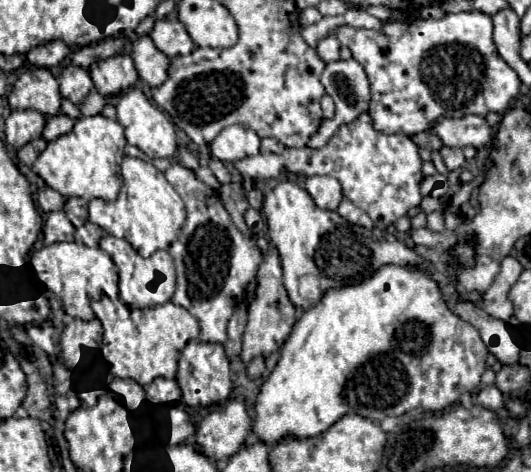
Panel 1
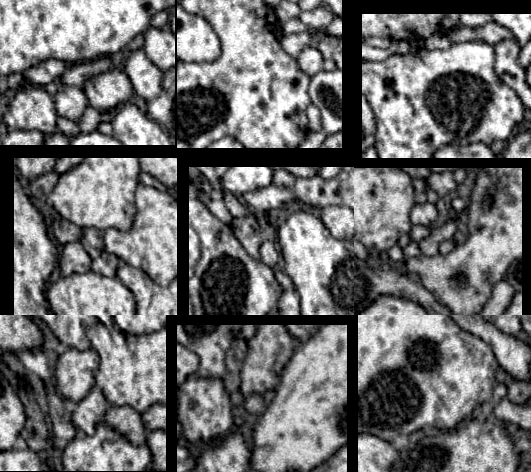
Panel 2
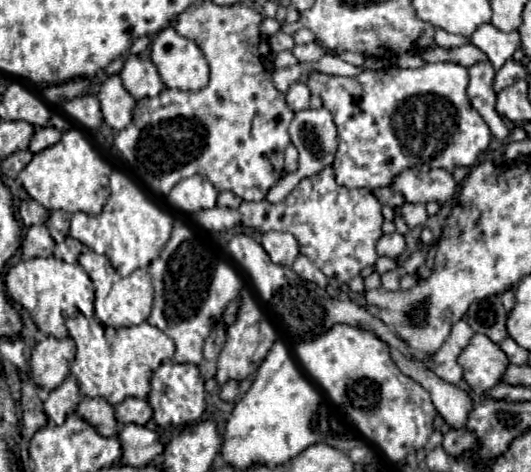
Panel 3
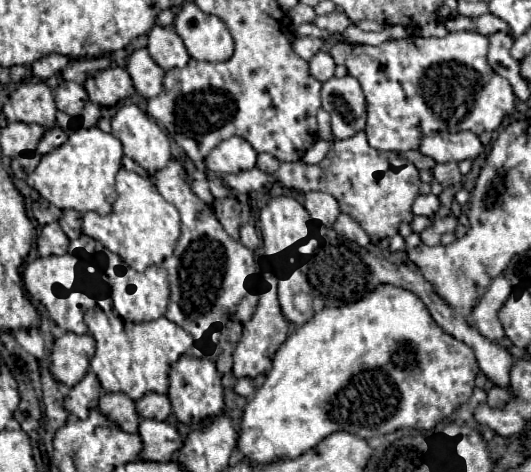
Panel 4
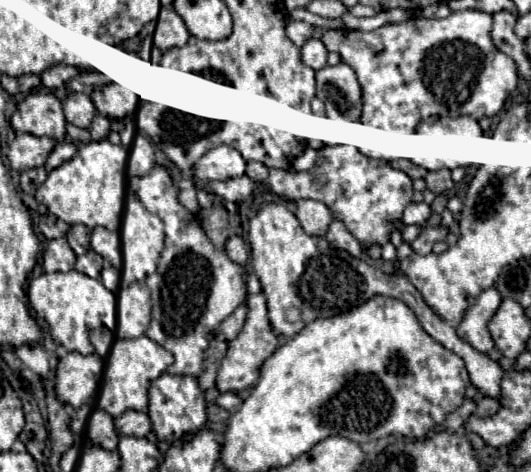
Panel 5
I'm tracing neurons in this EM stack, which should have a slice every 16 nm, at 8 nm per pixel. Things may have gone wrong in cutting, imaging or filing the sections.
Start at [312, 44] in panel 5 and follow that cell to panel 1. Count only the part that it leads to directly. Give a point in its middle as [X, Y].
[329, 50]

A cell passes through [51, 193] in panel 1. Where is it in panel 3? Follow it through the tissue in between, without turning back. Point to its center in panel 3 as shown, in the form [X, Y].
[33, 214]

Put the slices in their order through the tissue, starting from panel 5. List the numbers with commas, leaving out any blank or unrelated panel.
5, 4, 2, 3, 1

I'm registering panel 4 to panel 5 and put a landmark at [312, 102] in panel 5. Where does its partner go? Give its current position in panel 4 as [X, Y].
[318, 114]

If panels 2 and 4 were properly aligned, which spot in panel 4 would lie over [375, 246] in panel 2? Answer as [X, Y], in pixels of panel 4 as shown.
[377, 234]

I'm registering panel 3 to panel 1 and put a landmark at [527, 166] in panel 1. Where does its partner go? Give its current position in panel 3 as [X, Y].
[490, 226]

